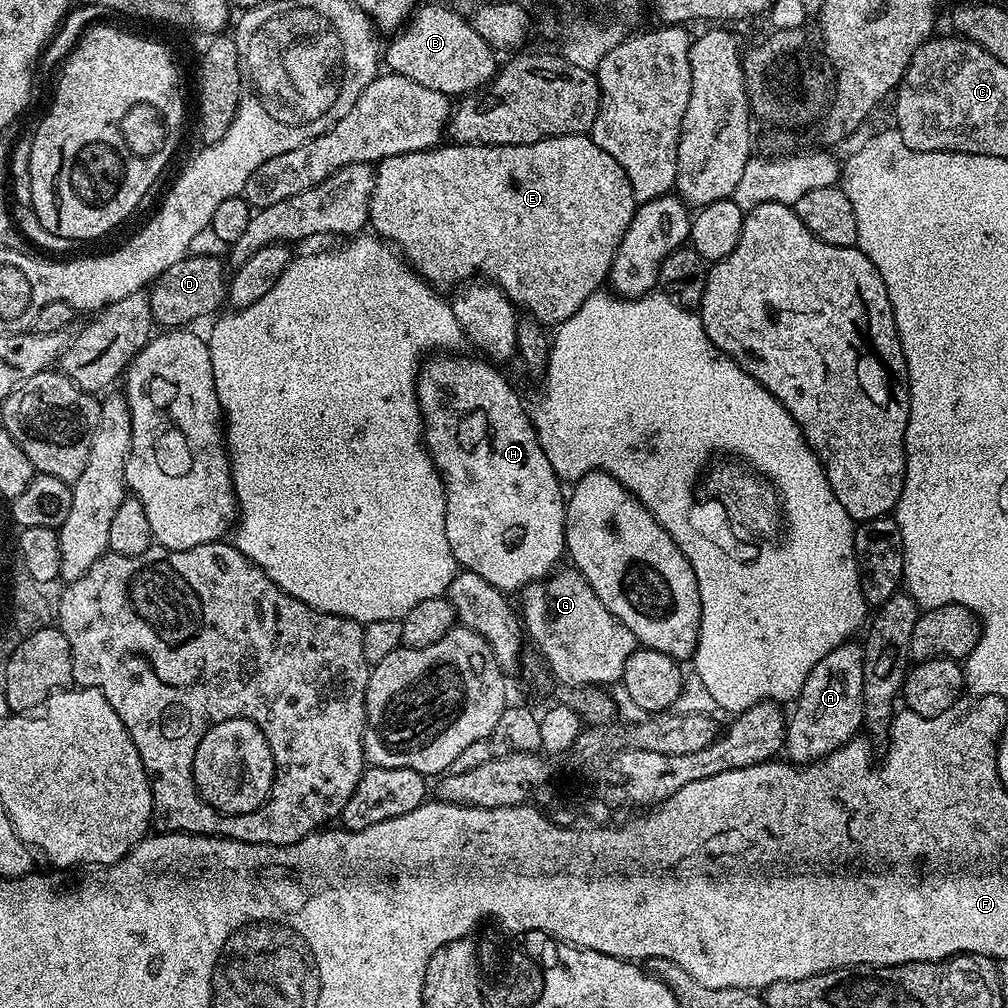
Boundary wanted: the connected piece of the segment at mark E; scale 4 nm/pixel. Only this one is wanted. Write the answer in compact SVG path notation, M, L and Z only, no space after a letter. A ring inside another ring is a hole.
M588 134L551 136L533 144L448 142L443 146L427 148L425 152L407 152L401 156L386 156L375 165L374 171L376 181L368 211L368 224L371 231L379 239L386 240L399 249L404 259L433 288L444 290L443 288L454 287L453 289L455 289L457 286L471 281L475 277L472 275L477 272L480 275L477 277L497 284L517 309L533 316L539 324L545 326L559 326L562 322L566 322L566 318L570 318L570 314L574 314L578 310L578 306L582 306L582 302L586 302L586 298L590 298L590 294L601 291L602 285L608 279L608 271L612 269L614 254L618 254L618 246L630 226L630 218L638 207L638 202L634 198L630 186L630 178L626 178L626 170L622 170L622 166L618 166L618 162L614 162L614 158L610 158L610 154L606 154L606 150L602 150L602 146L594 143L591 135Z

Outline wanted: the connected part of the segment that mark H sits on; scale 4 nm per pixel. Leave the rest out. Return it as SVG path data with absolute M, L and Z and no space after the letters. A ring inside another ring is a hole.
M436 354L425 359L420 365L420 374L416 378L416 401L420 404L420 414L424 417L424 447L432 453L434 466L440 471L440 479L444 482L446 498L446 542L450 542L450 550L454 554L457 565L463 570L472 571L484 578L486 582L505 594L516 594L552 575L561 563L560 555L565 555L564 547L564 509L566 492L562 489L562 481L554 474L554 466L550 466L550 458L542 450L536 437L536 429L532 426L532 417L526 411L526 404L520 401L518 393L511 384L494 368L490 368L483 359L467 360L460 356L455 360L452 354Z

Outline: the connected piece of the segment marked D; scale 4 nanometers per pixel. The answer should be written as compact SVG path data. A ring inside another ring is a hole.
M187 255L174 262L170 270L160 275L148 292L153 321L164 330L180 330L192 326L199 316L221 311L220 303L229 299L229 277L224 276L224 260L219 256ZM220 308L220 309L219 309ZM161 324L161 325L160 325Z

